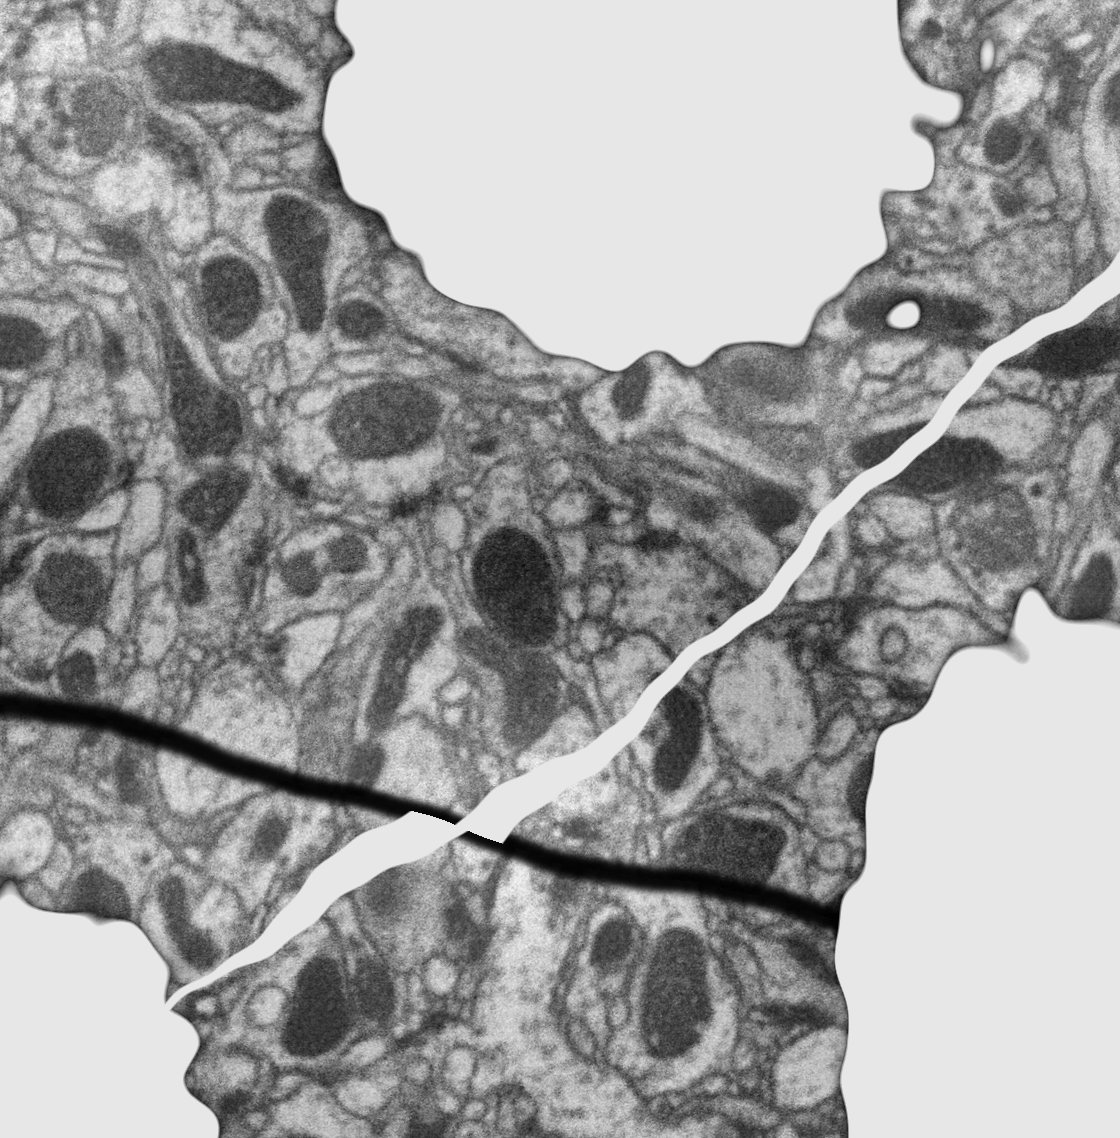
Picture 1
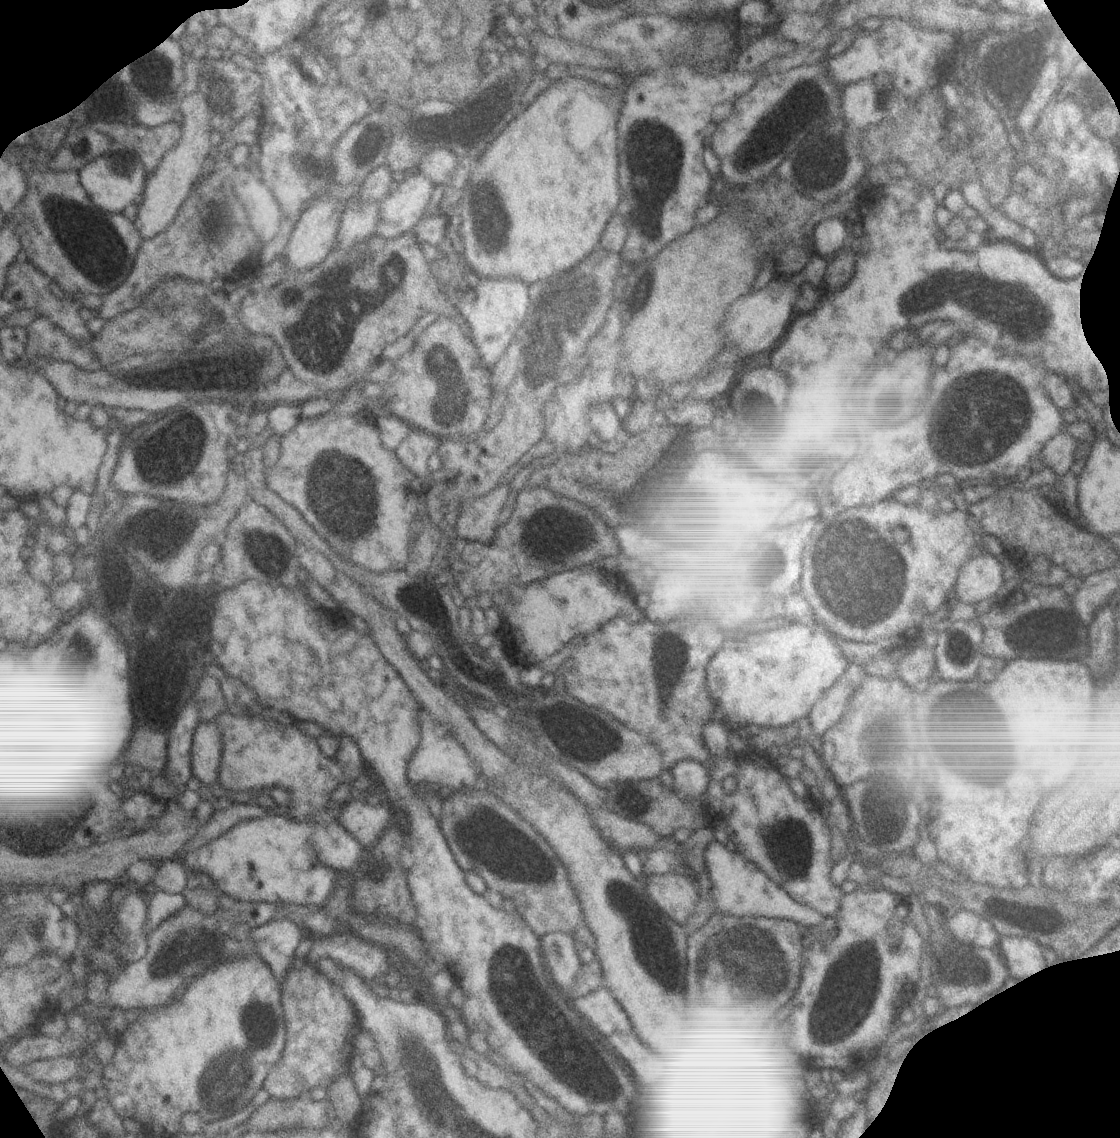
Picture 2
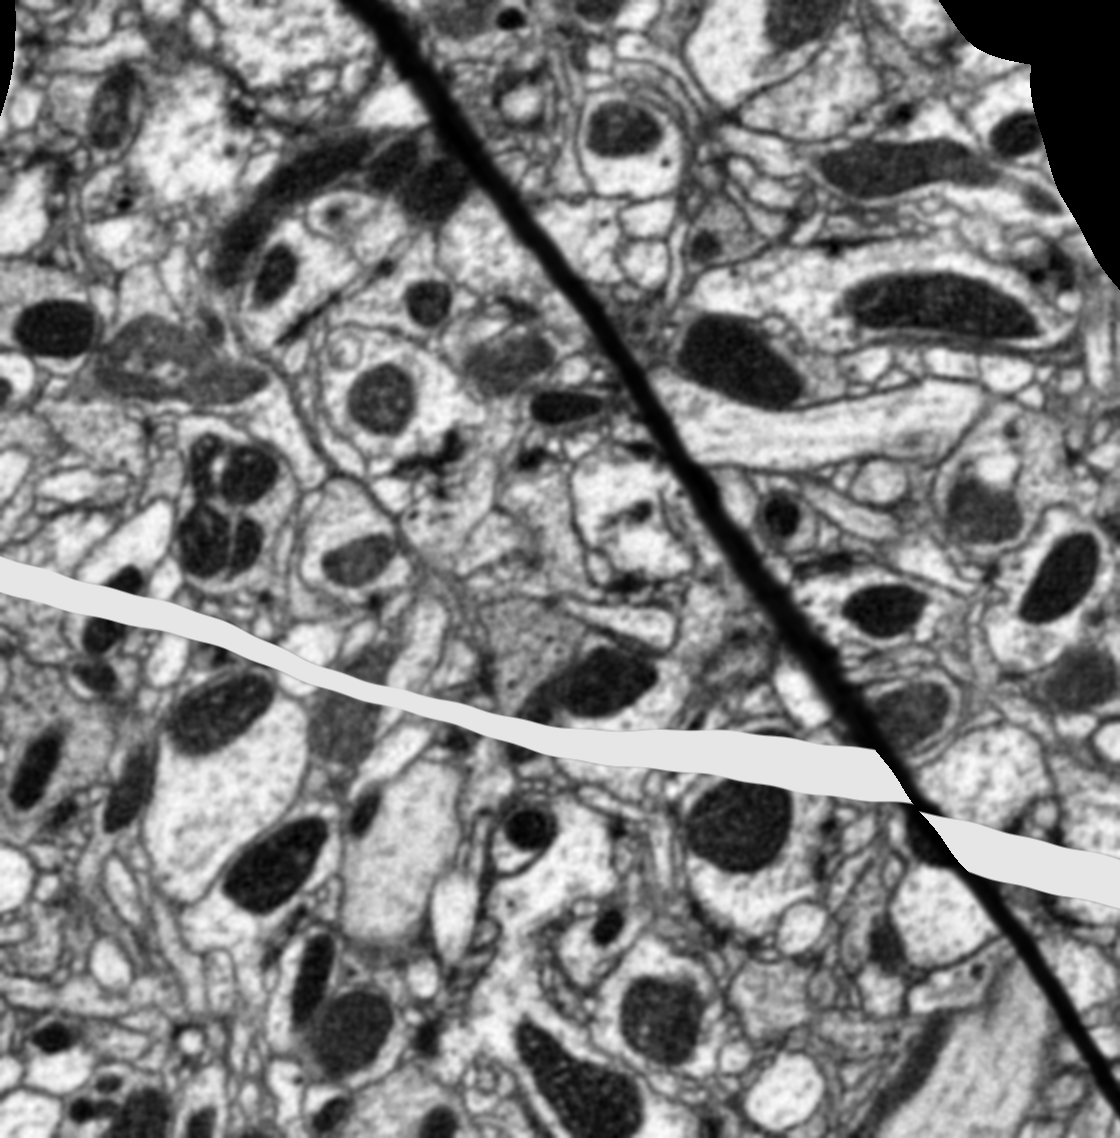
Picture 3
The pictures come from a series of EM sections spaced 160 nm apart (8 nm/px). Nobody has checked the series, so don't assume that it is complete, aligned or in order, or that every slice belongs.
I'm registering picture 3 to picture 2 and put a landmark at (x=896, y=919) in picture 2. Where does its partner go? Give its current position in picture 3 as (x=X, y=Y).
(x=1022, y=657)

